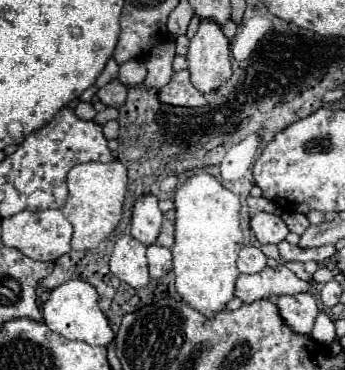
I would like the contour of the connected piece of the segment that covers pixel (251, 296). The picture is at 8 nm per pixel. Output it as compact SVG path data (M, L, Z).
M278 265L274 269L266 267L254 275L240 275L234 295L242 299L242 303L254 303L272 295L294 295L308 289L310 283L298 279L286 265Z

